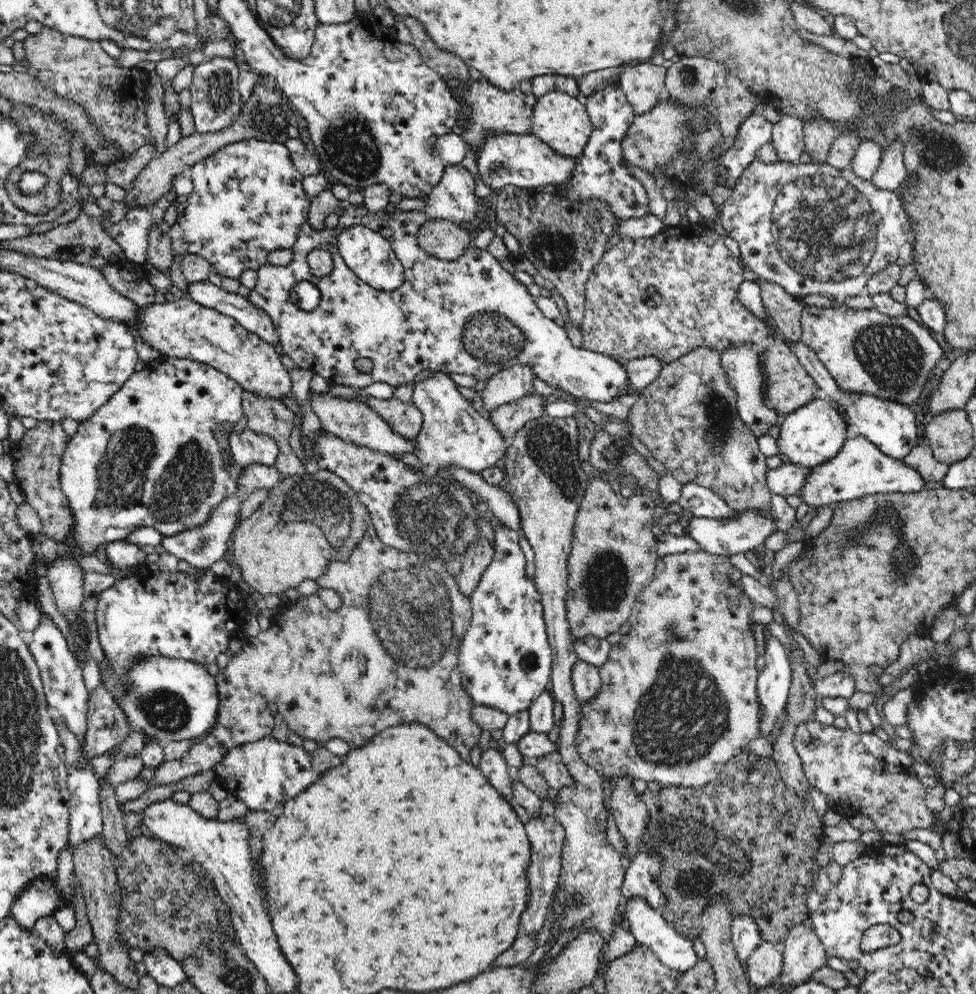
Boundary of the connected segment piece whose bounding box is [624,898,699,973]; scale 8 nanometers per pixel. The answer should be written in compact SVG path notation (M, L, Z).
M630 898L625 902L625 915L628 922L630 922L629 930L640 945L648 946L648 949L656 955L662 964L680 973L696 966L699 958L694 952L694 944L691 939L680 935L669 922L666 922L660 910L652 908L643 898Z

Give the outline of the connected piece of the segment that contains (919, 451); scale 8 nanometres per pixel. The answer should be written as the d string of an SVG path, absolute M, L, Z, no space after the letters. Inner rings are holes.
M918 443L912 450L903 458L903 461L912 466L912 469L920 473L920 477L924 482L938 482L944 479L948 474L950 464L940 462L930 448L930 445Z

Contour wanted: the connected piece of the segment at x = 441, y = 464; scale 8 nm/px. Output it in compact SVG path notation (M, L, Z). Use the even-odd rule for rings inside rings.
M432 373L431 377L415 384L412 391L411 402L422 413L421 427L413 440L418 461L434 466L438 471L458 466L479 474L491 468L504 458L509 441L503 438L496 425L468 403L446 373Z

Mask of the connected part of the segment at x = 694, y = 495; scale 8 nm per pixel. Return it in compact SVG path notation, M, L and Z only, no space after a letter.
M694 482L682 484L679 504L690 510L694 517L726 520L738 514L718 493Z

